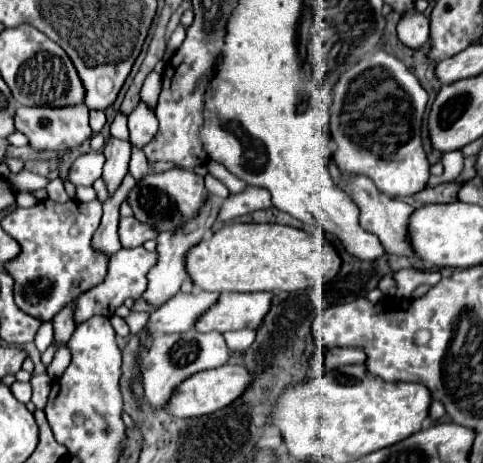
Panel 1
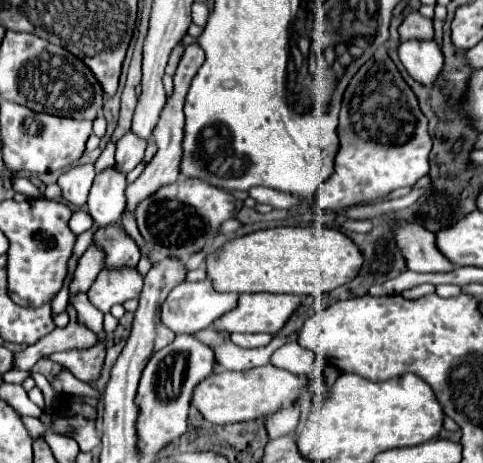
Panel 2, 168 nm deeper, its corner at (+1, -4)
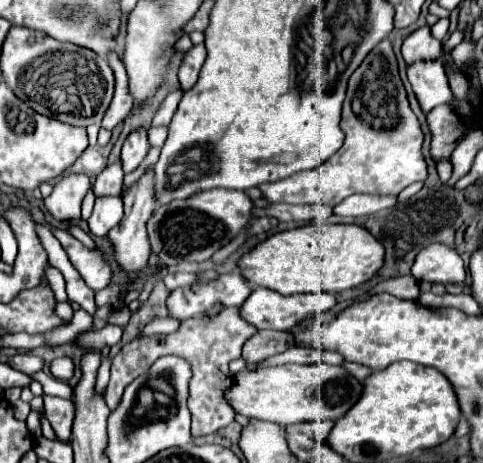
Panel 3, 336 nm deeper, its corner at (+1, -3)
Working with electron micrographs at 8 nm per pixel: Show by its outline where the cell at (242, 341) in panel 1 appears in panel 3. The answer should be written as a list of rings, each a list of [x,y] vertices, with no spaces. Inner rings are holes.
[[[258,330],[250,336],[242,348],[242,358],[248,364],[258,364],[274,354],[280,354],[294,346],[294,336],[290,332],[274,332],[274,330]]]

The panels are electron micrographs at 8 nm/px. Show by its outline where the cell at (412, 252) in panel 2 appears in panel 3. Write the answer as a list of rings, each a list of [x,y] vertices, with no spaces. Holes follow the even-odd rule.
[[[428,244],[422,248],[414,260],[412,276],[428,282],[456,282],[462,284],[466,270],[464,262],[454,248],[444,248],[444,244]]]

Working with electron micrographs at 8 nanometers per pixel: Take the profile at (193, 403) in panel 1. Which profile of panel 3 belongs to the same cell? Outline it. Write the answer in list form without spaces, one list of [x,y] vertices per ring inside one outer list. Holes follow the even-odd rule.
[[[316,362],[308,366],[282,364],[244,370],[234,376],[234,384],[228,392],[224,392],[224,400],[228,400],[236,414],[288,426],[296,422],[336,420],[344,412],[348,412],[352,404],[356,404],[360,392],[362,384],[356,378],[352,378],[342,366],[328,366],[324,362]]]

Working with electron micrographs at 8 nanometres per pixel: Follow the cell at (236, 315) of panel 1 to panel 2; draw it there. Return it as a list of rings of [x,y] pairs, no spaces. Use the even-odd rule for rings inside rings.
[[[244,293],[238,307],[228,311],[214,323],[214,329],[230,333],[270,333],[276,335],[294,311],[302,305],[298,295],[274,293]]]

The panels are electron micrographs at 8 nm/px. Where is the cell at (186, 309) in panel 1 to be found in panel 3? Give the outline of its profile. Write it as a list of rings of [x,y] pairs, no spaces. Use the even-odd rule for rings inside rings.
[[[220,274],[216,280],[208,284],[190,284],[176,288],[166,298],[166,308],[170,318],[188,320],[194,316],[208,314],[216,304],[222,308],[240,306],[252,292],[248,282],[238,274]]]

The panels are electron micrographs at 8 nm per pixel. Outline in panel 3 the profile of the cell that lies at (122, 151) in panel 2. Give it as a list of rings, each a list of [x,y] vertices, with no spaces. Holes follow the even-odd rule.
[[[120,160],[114,162],[112,166],[106,166],[94,184],[94,194],[96,196],[114,196],[122,192],[122,182],[124,182],[124,170],[120,168]]]

